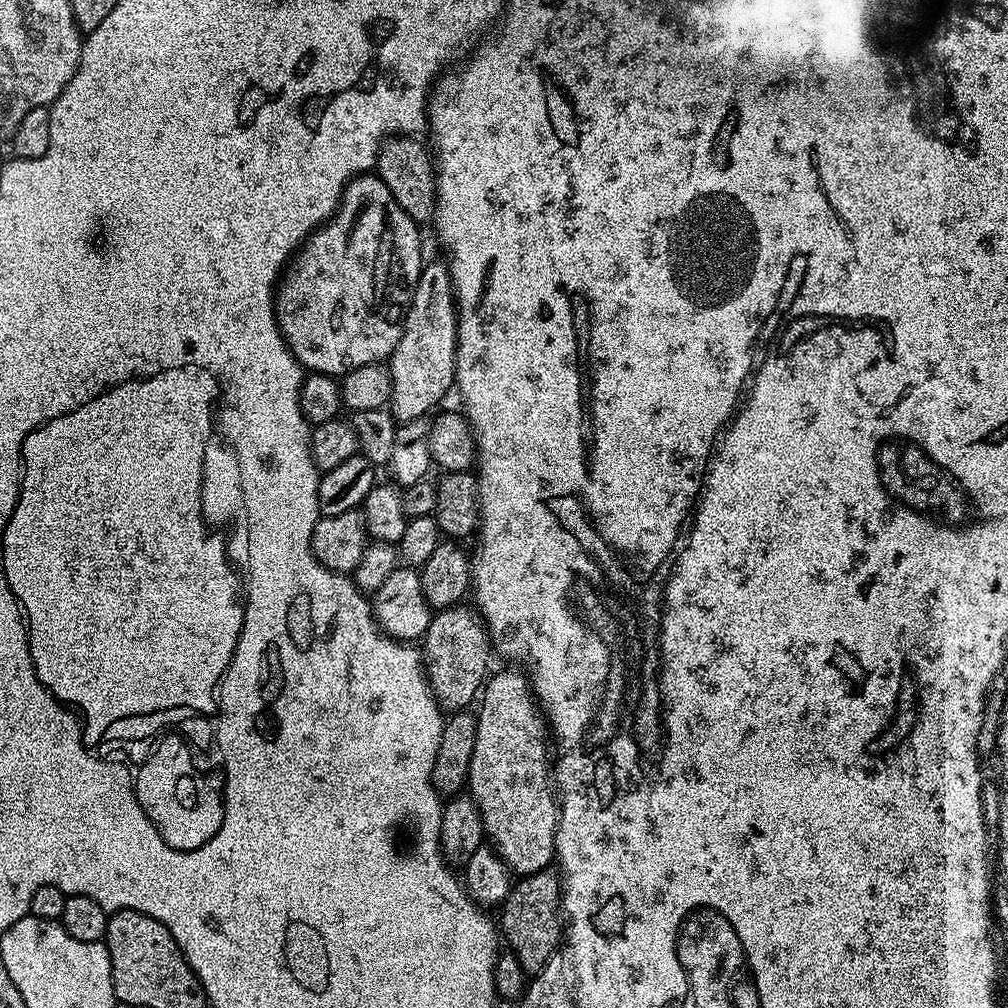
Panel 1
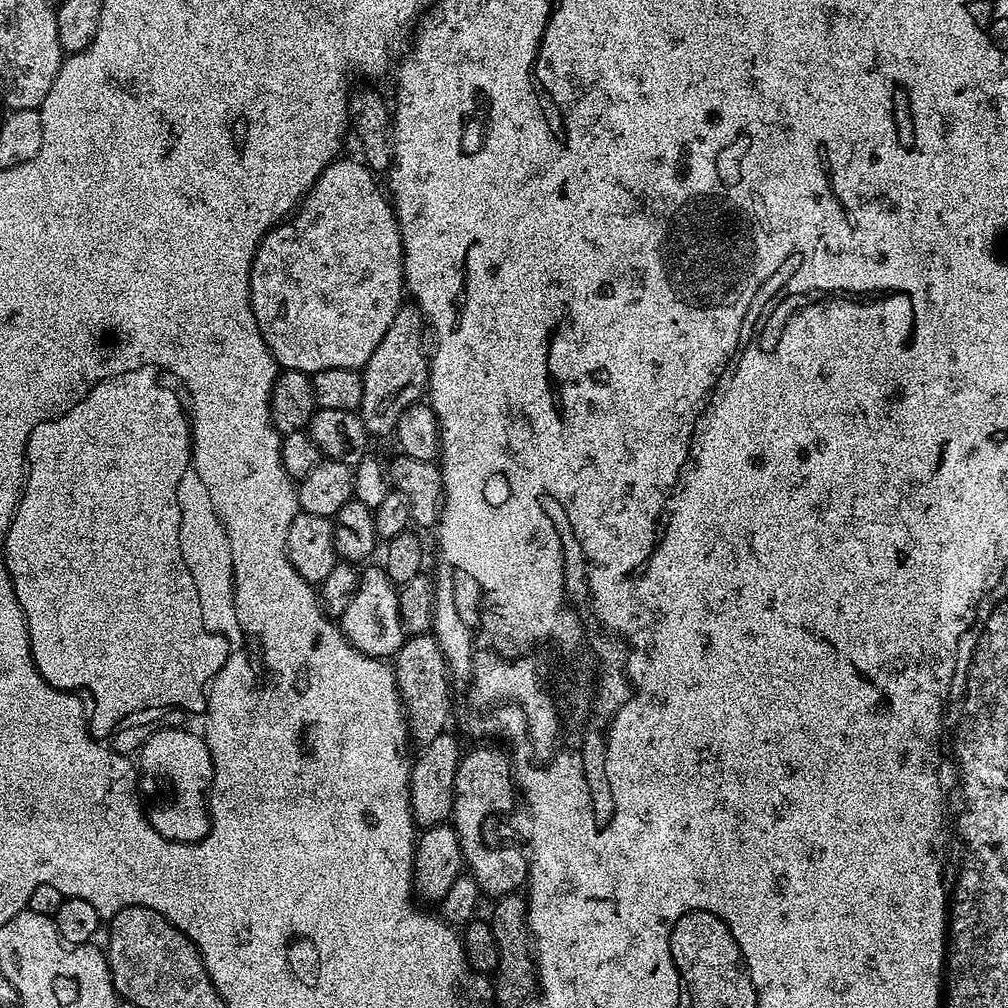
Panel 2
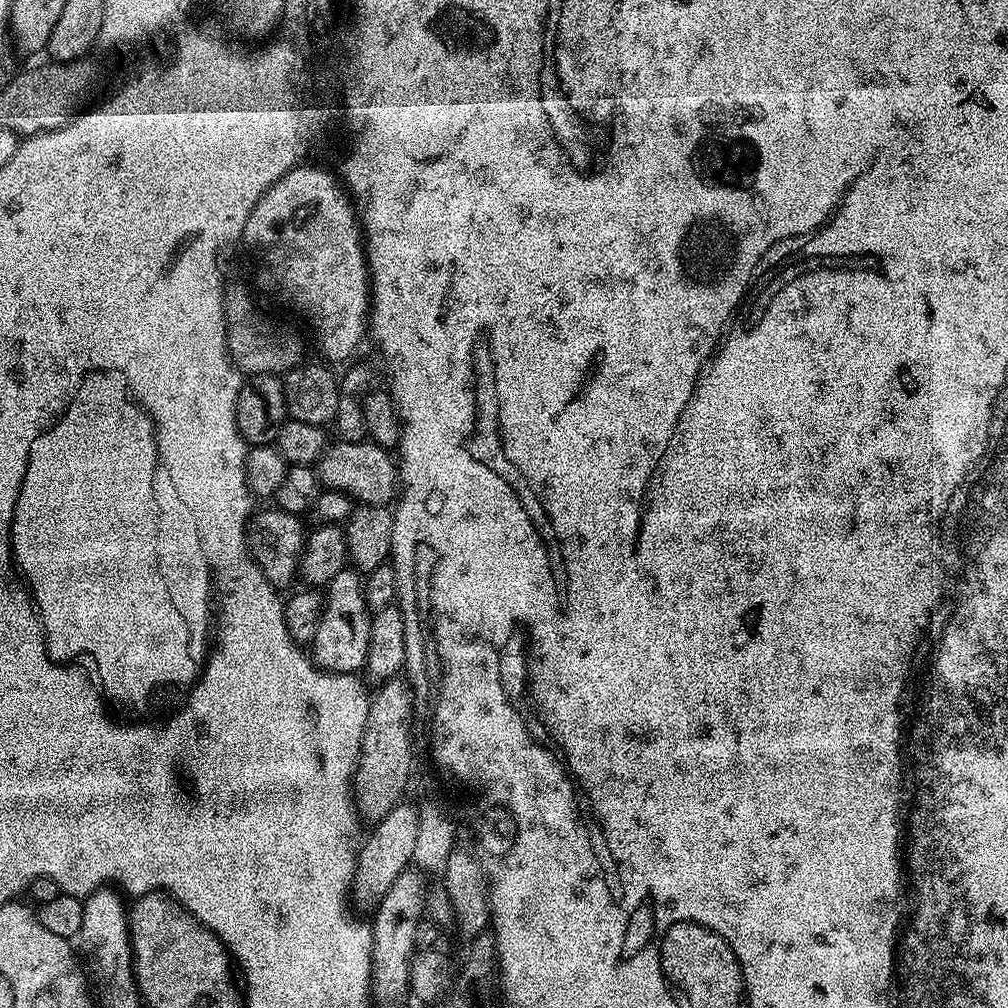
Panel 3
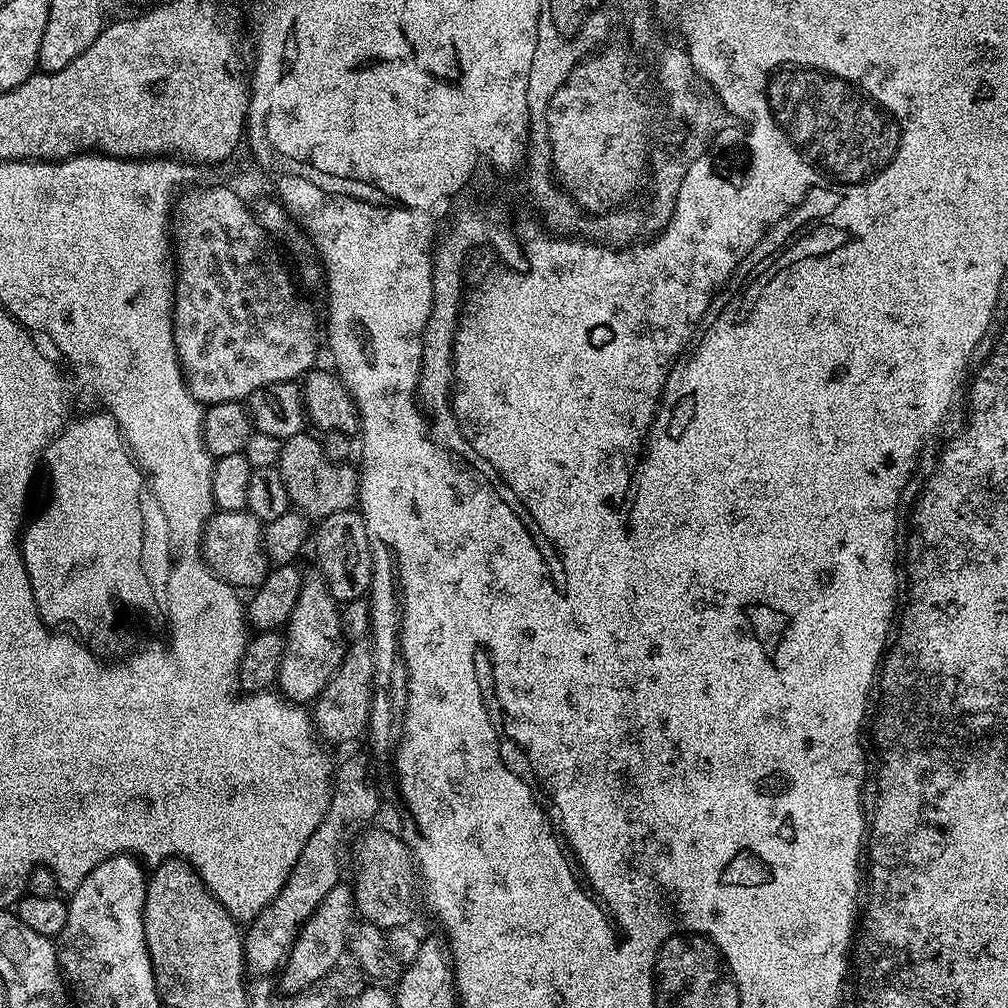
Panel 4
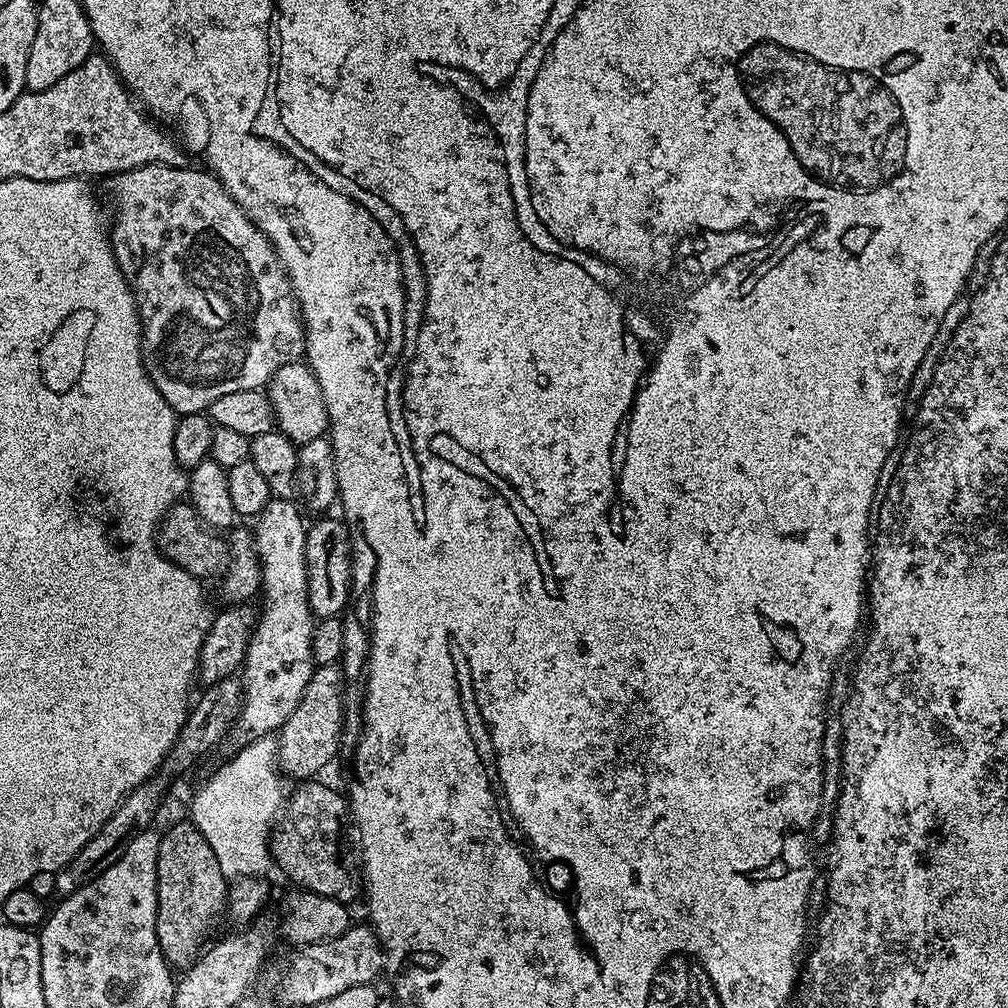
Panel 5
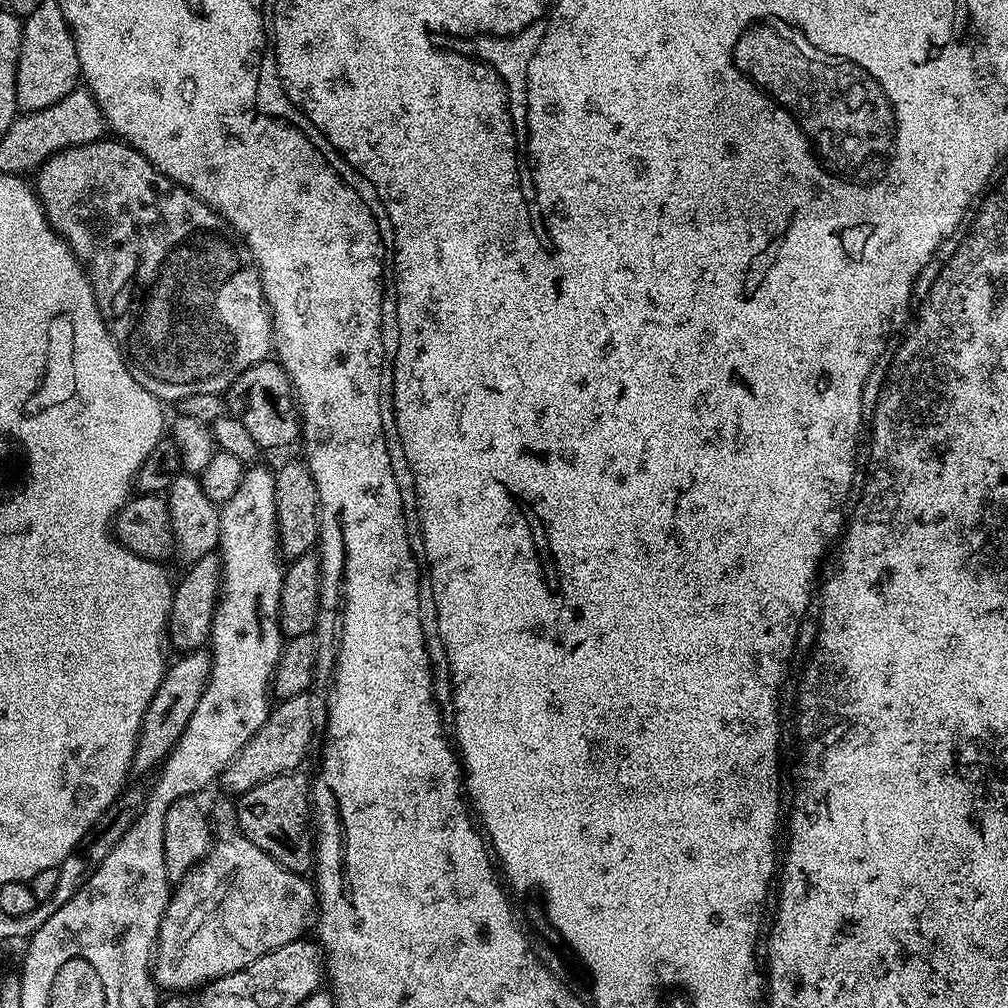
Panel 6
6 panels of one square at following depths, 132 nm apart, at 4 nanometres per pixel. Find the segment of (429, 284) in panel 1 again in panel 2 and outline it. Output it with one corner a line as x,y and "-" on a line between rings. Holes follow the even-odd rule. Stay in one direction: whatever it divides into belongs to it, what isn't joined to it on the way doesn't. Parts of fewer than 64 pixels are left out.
401,306
398,314
394,314
394,322
390,322
390,330
386,330
386,338
382,338
382,342
378,342
374,354
370,354
370,358
365,362
362,369
362,402
358,409
358,415
366,426
369,437
391,437
396,431
396,423
404,413
404,409
417,403
425,395
428,387
430,360
426,355
426,348
424,352
424,336
426,340
426,321
420,315
419,308

